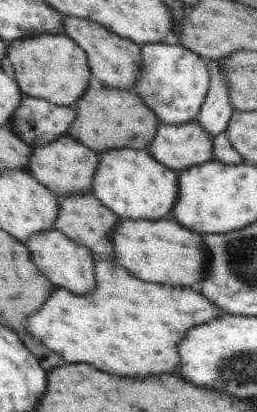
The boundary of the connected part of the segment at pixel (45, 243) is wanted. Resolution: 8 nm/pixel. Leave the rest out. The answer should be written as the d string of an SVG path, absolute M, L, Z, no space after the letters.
M54 228L33 234L26 242L33 263L56 287L62 287L74 294L90 294L96 288L95 261L91 248L74 242L63 232Z

